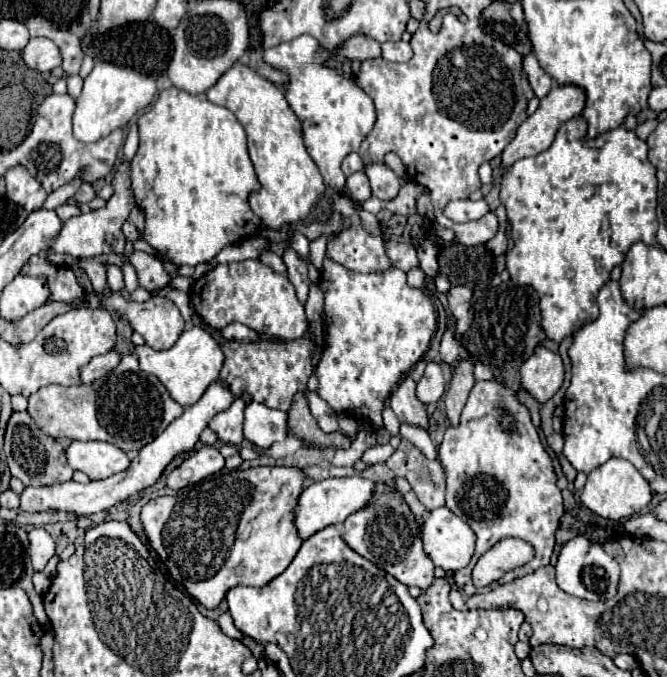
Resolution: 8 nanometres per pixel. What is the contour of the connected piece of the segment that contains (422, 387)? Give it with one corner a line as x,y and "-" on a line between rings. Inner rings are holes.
431,362
425,368
425,376
417,382
417,398
427,406
435,404
443,396
443,392
445,392
445,380
441,368
435,362

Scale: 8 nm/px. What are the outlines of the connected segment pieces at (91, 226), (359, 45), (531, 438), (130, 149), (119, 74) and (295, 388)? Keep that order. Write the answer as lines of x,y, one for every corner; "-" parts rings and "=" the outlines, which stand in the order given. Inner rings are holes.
119,164
113,184
115,184
115,194
107,202
107,206
101,208
101,210
83,212
81,216
73,216
73,218
65,220
57,238
49,246
49,250
55,252
55,254
69,254
69,256
75,256
75,258
93,258
95,254
101,254
101,252
117,252
123,257
122,272
125,276
125,290
133,292
139,286
139,280
137,280
135,268
131,266
131,262
127,262
125,238
123,238
123,232
121,232
123,222
127,220
131,208
135,206
135,200
133,200
133,194
131,194
131,180
129,180
129,166
127,164
=
355,34
339,46
339,54
347,56
349,60
361,60
363,62
369,58
379,58
381,56
381,44
365,34
=
475,382
469,392
467,404
461,414
459,426
449,426
439,446
439,460
447,480
447,508
463,518
475,532
475,554
471,562
453,574
453,582
461,594
488,592
491,587
475,588
471,582
471,570
475,562
503,538
519,538
535,548
531,562
507,572
499,584
513,582
519,576
535,572
549,564
555,546
555,532
559,518
563,516
561,490
557,488
557,476
553,472
551,458
543,448
535,426
531,424
529,410
521,406
515,394
501,382
-
499,408
507,408
517,422
517,432
509,434
499,424
=
131,124
131,130
127,134
127,140
125,140
125,146
123,146
123,162
131,162
131,158
135,156
137,152
137,146
139,146
139,136
137,136
137,126
=
97,62
93,72
85,78
85,86
81,96
77,98
77,108
73,116
73,134
81,142
95,142
109,132
125,126
129,120
137,116
143,108
147,108
157,96
155,78
131,68
115,66
111,62
=
259,334
259,340
255,342
225,340
219,346
225,354
219,380
233,392
233,396
241,398
243,394
249,394
251,400
283,412
291,408
295,392
307,390
309,376
315,372
311,362
315,344
307,336
297,340
283,340
269,334

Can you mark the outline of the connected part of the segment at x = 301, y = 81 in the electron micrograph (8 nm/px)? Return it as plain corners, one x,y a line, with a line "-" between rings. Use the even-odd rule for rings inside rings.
299,36
291,42
277,44
263,50
263,62
273,70
287,74
287,82
279,84
291,110
297,114
303,128
303,142
317,168
321,170
325,182
341,192
345,188
345,174
341,172
341,162
347,154
357,152
363,138
375,126
375,104
371,96
357,86
353,78
345,78
343,70
329,66
331,50
323,48
311,36

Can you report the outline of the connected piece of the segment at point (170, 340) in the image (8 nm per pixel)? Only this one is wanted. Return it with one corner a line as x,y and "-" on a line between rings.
115,292
99,298
105,308
121,312
131,328
139,332
153,350
169,350
183,332
185,322
179,308
165,296
157,296
141,304
129,302

